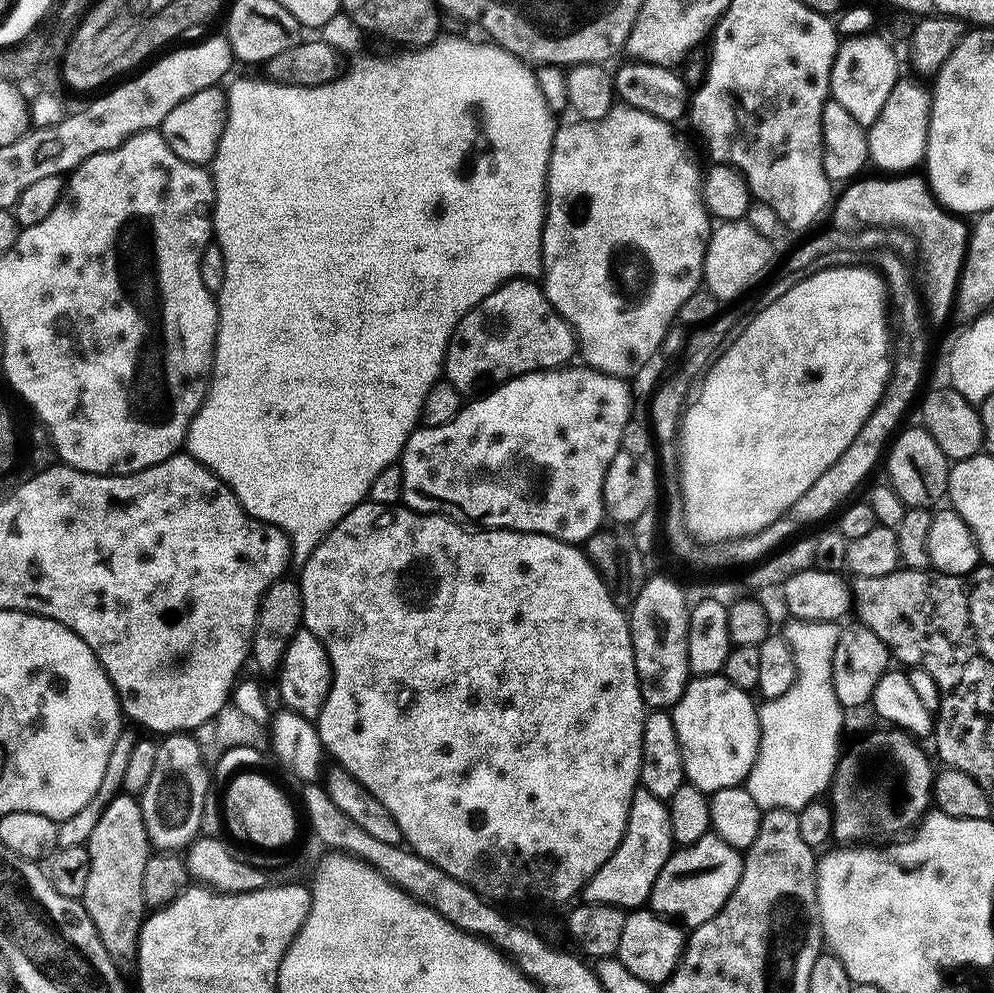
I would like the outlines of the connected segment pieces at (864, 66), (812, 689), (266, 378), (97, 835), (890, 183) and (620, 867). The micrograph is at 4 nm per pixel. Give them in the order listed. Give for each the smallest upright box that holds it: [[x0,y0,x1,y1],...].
[[830,34,896,126],[746,619,846,813],[187,35,554,566],[82,794,150,961],[830,174,966,324],[582,786,673,910]]

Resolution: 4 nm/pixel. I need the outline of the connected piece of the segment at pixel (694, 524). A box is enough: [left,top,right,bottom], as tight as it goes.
[678,263,894,541]

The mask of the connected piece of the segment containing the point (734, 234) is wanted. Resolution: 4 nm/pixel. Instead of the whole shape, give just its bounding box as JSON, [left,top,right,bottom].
[703,219,774,302]

